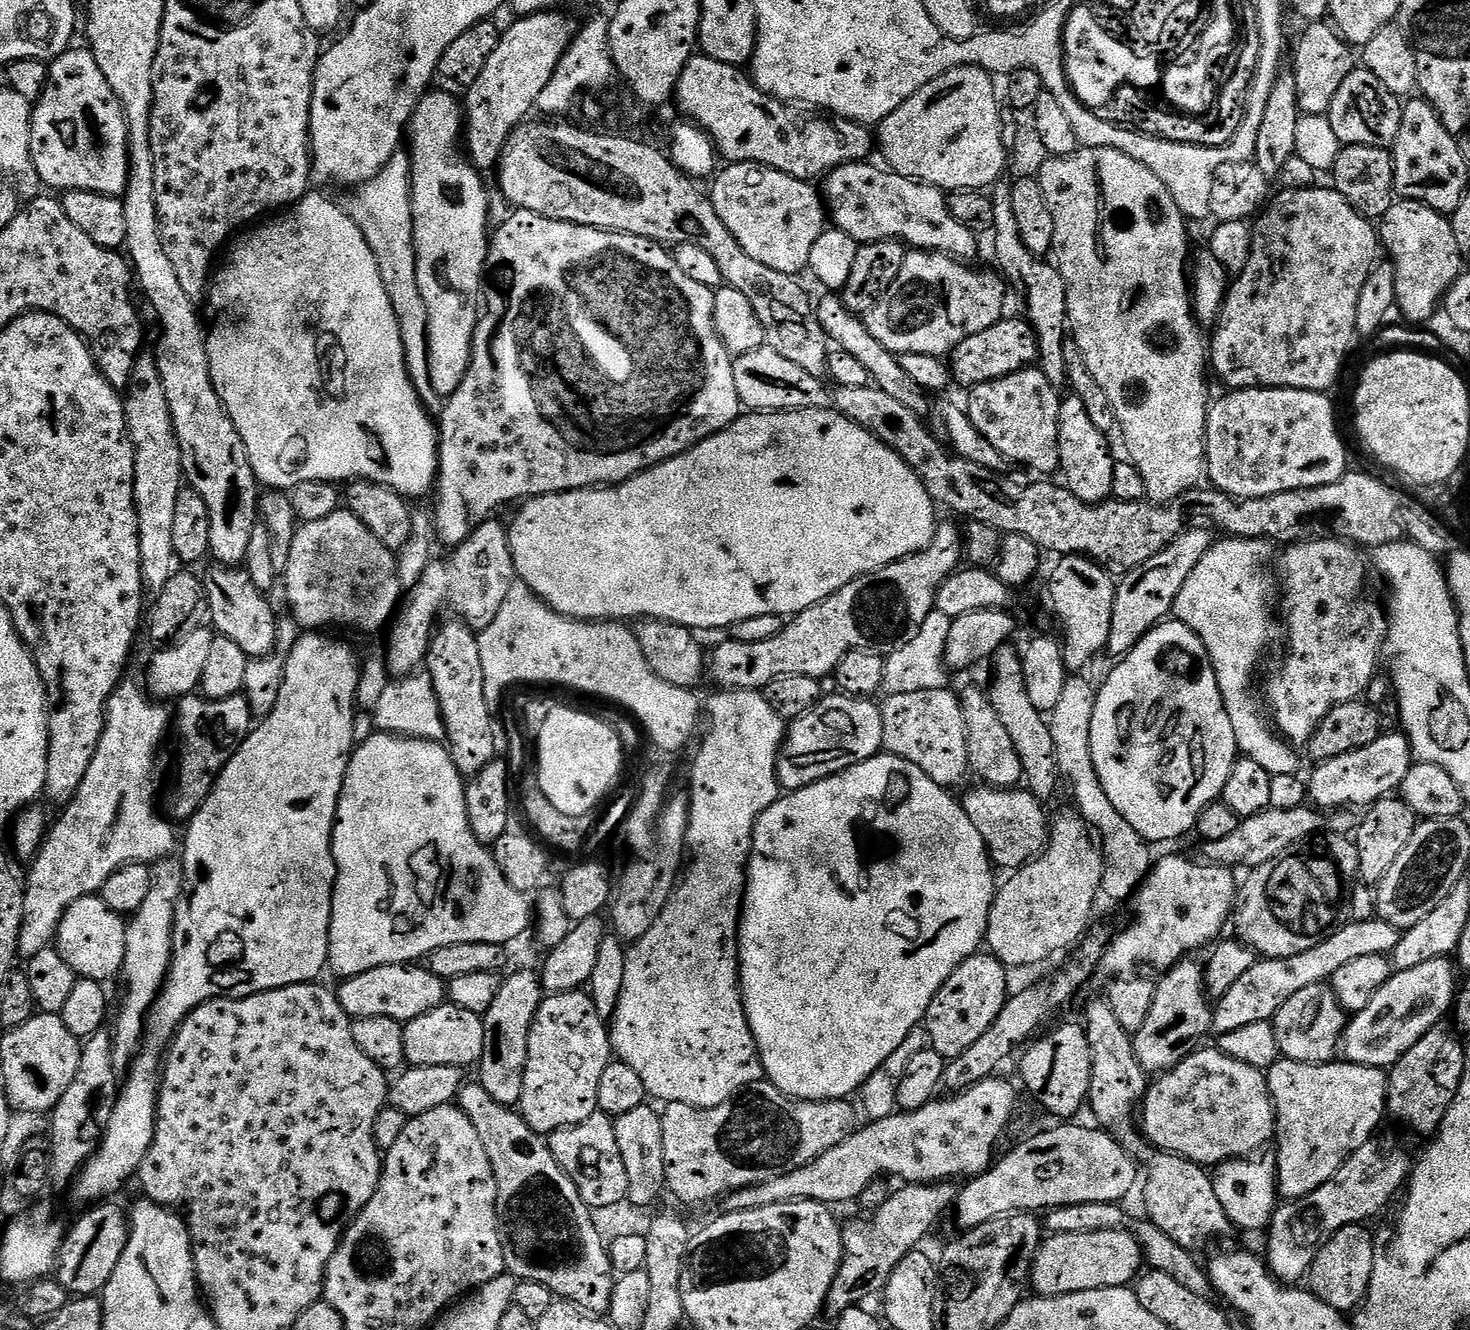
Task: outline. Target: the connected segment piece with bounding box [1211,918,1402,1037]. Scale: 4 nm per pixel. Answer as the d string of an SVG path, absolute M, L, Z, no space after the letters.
M1379 918L1368 921L1351 921L1342 930L1330 934L1330 938L1326 938L1318 946L1314 946L1314 950L1306 950L1306 954L1298 954L1294 958L1257 959L1256 964L1250 966L1250 970L1246 970L1246 974L1242 974L1242 978L1238 978L1238 982L1234 982L1234 986L1230 986L1230 990L1215 1001L1212 1009L1211 1031L1217 1037L1222 1037L1230 1034L1230 1030L1239 1030L1242 1026L1250 1026L1253 1022L1271 1021L1276 1012L1282 1010L1282 1006L1286 1006L1286 1002L1290 1002L1290 998L1294 998L1294 994L1306 990L1306 986L1331 981L1332 976L1338 974L1338 969L1348 965L1349 962L1355 962L1357 958L1388 956L1398 946L1401 935L1401 929L1395 928L1390 922Z

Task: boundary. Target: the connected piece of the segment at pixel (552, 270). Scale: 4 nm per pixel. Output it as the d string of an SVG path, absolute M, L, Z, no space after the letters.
M523 210L513 211L490 236L482 288L484 305L476 318L476 339L472 341L472 361L468 373L466 378L462 378L462 386L447 397L444 413L438 416L440 467L434 480L435 539L439 543L441 540L445 549L457 548L466 542L476 525L484 523L495 513L492 512L495 508L511 500L520 502L534 496L553 496L559 492L621 484L647 468L690 450L698 442L733 424L742 415L742 405L734 386L733 357L714 326L715 297L713 289L690 282L690 278L686 278L678 267L675 255L665 245L650 238L608 232L605 228L587 228Z

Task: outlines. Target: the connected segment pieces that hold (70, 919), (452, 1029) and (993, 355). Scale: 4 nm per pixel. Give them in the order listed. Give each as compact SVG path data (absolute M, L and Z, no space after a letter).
M99 895L82 898L71 904L66 910L66 914L56 931L54 947L56 951L62 954L62 958L66 958L66 962L74 969L77 977L101 982L109 982L108 980L114 979L115 976L117 979L121 975L126 958L125 917L119 916L114 910L110 910L110 906L106 906L106 902L102 902Z
M445 1002L440 1007L404 1024L404 1059L411 1067L479 1065L484 1053L484 1022L481 1016Z
M1002 318L994 326L982 330L982 334L970 334L950 354L951 379L960 383L964 390L970 390L976 384L997 380L1008 374L1014 374L1023 368L1033 367L1037 363L1040 351L1031 324L1027 319L1008 320Z

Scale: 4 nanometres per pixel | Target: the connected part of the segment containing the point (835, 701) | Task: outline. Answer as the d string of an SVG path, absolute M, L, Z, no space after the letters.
M825 695L814 710L787 725L784 743L776 761L776 778L781 789L805 788L807 784L824 780L847 768L855 768L858 762L866 762L881 751L881 705L859 696L835 695Z

